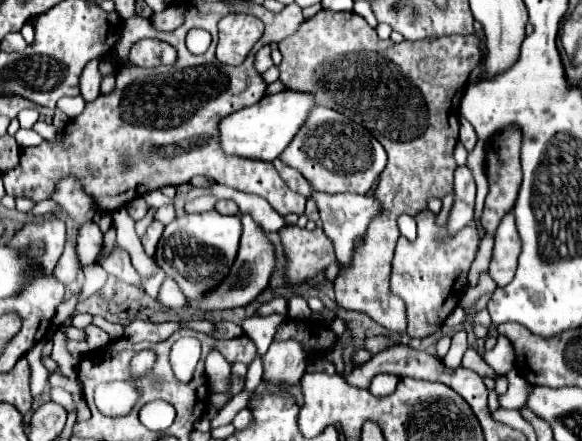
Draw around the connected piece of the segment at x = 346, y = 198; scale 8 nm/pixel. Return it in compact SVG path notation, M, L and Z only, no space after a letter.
M315 192L313 198L317 200L317 208L319 208L319 214L321 214L321 224L323 224L323 232L329 236L329 240L333 242L335 246L335 256L337 256L337 262L343 264L347 268L347 264L351 262L351 256L353 256L353 240L363 234L369 226L369 222L373 218L377 218L381 212L383 212L383 206L381 202L373 196L373 194L365 194L365 196L359 196L359 194L341 194L341 196L325 196L321 192Z

